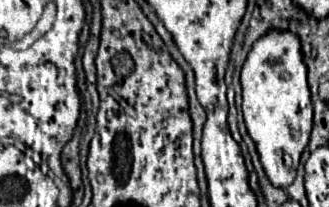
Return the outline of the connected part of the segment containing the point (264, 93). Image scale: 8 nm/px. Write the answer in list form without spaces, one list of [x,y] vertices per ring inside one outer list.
[[[269,32],[269,36],[261,36],[247,54],[241,86],[245,126],[257,144],[265,174],[273,186],[287,188],[295,180],[299,158],[313,130],[313,104],[305,60],[301,60],[301,40],[293,32]]]

